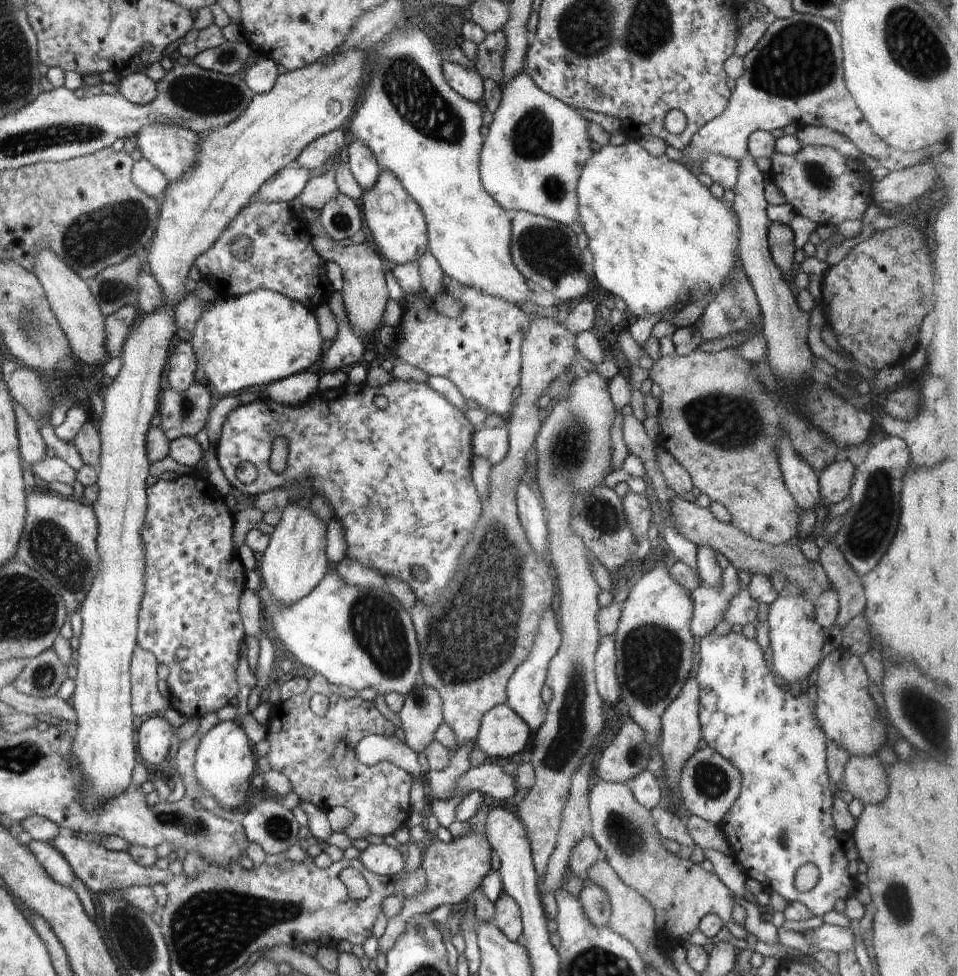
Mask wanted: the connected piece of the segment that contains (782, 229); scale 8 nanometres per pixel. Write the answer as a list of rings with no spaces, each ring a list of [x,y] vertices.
[[[774,223],[769,224],[768,231],[769,251],[776,266],[785,273],[792,268],[795,261],[794,233],[790,224]]]

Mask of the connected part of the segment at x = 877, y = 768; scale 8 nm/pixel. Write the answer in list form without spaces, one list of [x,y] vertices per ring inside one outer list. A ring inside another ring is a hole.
[[[852,756],[845,766],[844,780],[848,792],[863,806],[880,804],[888,796],[886,767],[879,757]]]

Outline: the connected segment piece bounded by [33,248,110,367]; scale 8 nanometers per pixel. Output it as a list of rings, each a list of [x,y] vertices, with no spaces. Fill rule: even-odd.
[[[41,248],[36,255],[33,273],[45,290],[50,308],[54,311],[72,352],[86,364],[103,367],[110,360],[105,347],[105,316],[85,280],[49,248]]]

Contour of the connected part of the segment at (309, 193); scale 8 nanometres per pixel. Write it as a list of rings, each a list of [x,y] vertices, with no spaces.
[[[330,171],[323,175],[308,179],[304,190],[300,193],[299,199],[304,208],[320,210],[329,200],[332,200],[339,193],[335,173]]]

